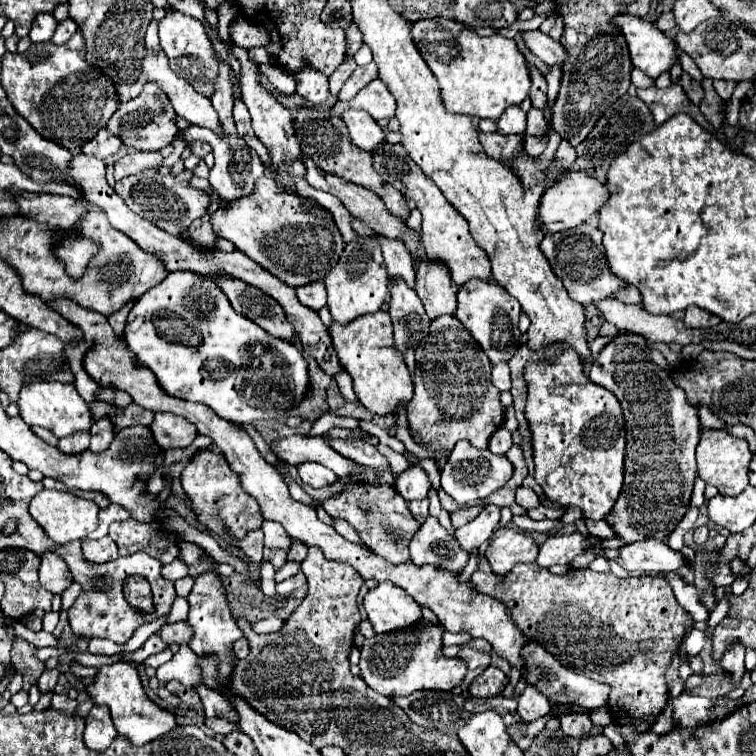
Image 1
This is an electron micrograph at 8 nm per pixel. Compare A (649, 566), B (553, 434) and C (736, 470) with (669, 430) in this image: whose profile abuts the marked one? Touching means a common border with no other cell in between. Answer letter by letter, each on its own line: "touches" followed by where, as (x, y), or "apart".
A: touches (647, 538)
B: touches (625, 438)
C: touches (695, 451)

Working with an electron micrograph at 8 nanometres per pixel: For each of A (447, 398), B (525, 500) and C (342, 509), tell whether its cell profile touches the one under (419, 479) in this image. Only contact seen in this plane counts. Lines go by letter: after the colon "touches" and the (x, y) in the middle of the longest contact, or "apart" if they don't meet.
A: apart
B: apart
C: touches (400, 494)

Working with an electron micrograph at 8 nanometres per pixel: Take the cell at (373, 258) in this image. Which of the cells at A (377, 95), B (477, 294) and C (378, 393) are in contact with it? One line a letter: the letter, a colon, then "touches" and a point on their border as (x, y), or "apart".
A: apart
B: apart
C: touches (355, 318)

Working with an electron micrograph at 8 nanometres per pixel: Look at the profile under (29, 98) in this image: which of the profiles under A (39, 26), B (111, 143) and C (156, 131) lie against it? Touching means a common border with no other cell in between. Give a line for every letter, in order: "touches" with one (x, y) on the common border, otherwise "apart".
A: touches (41, 41)
B: touches (91, 138)
C: touches (112, 114)

